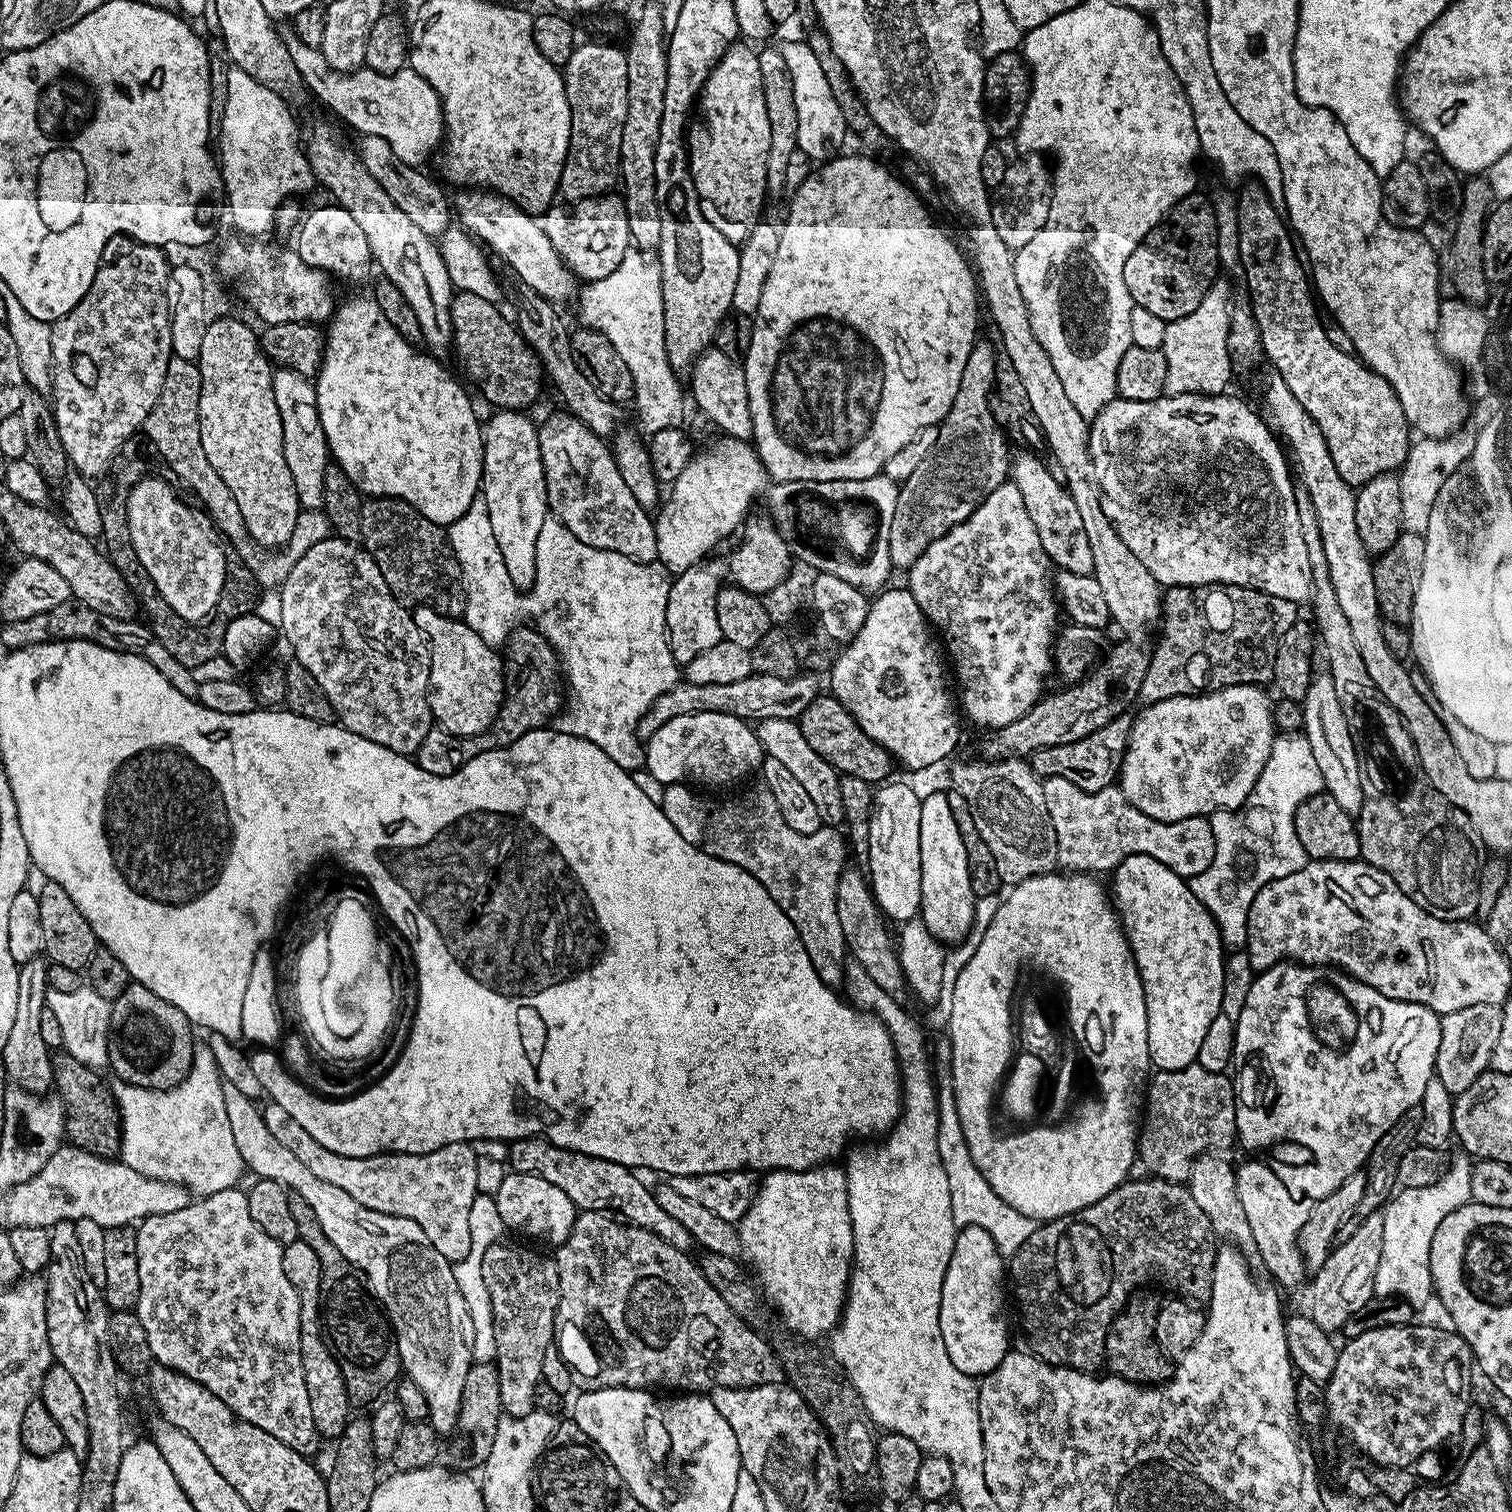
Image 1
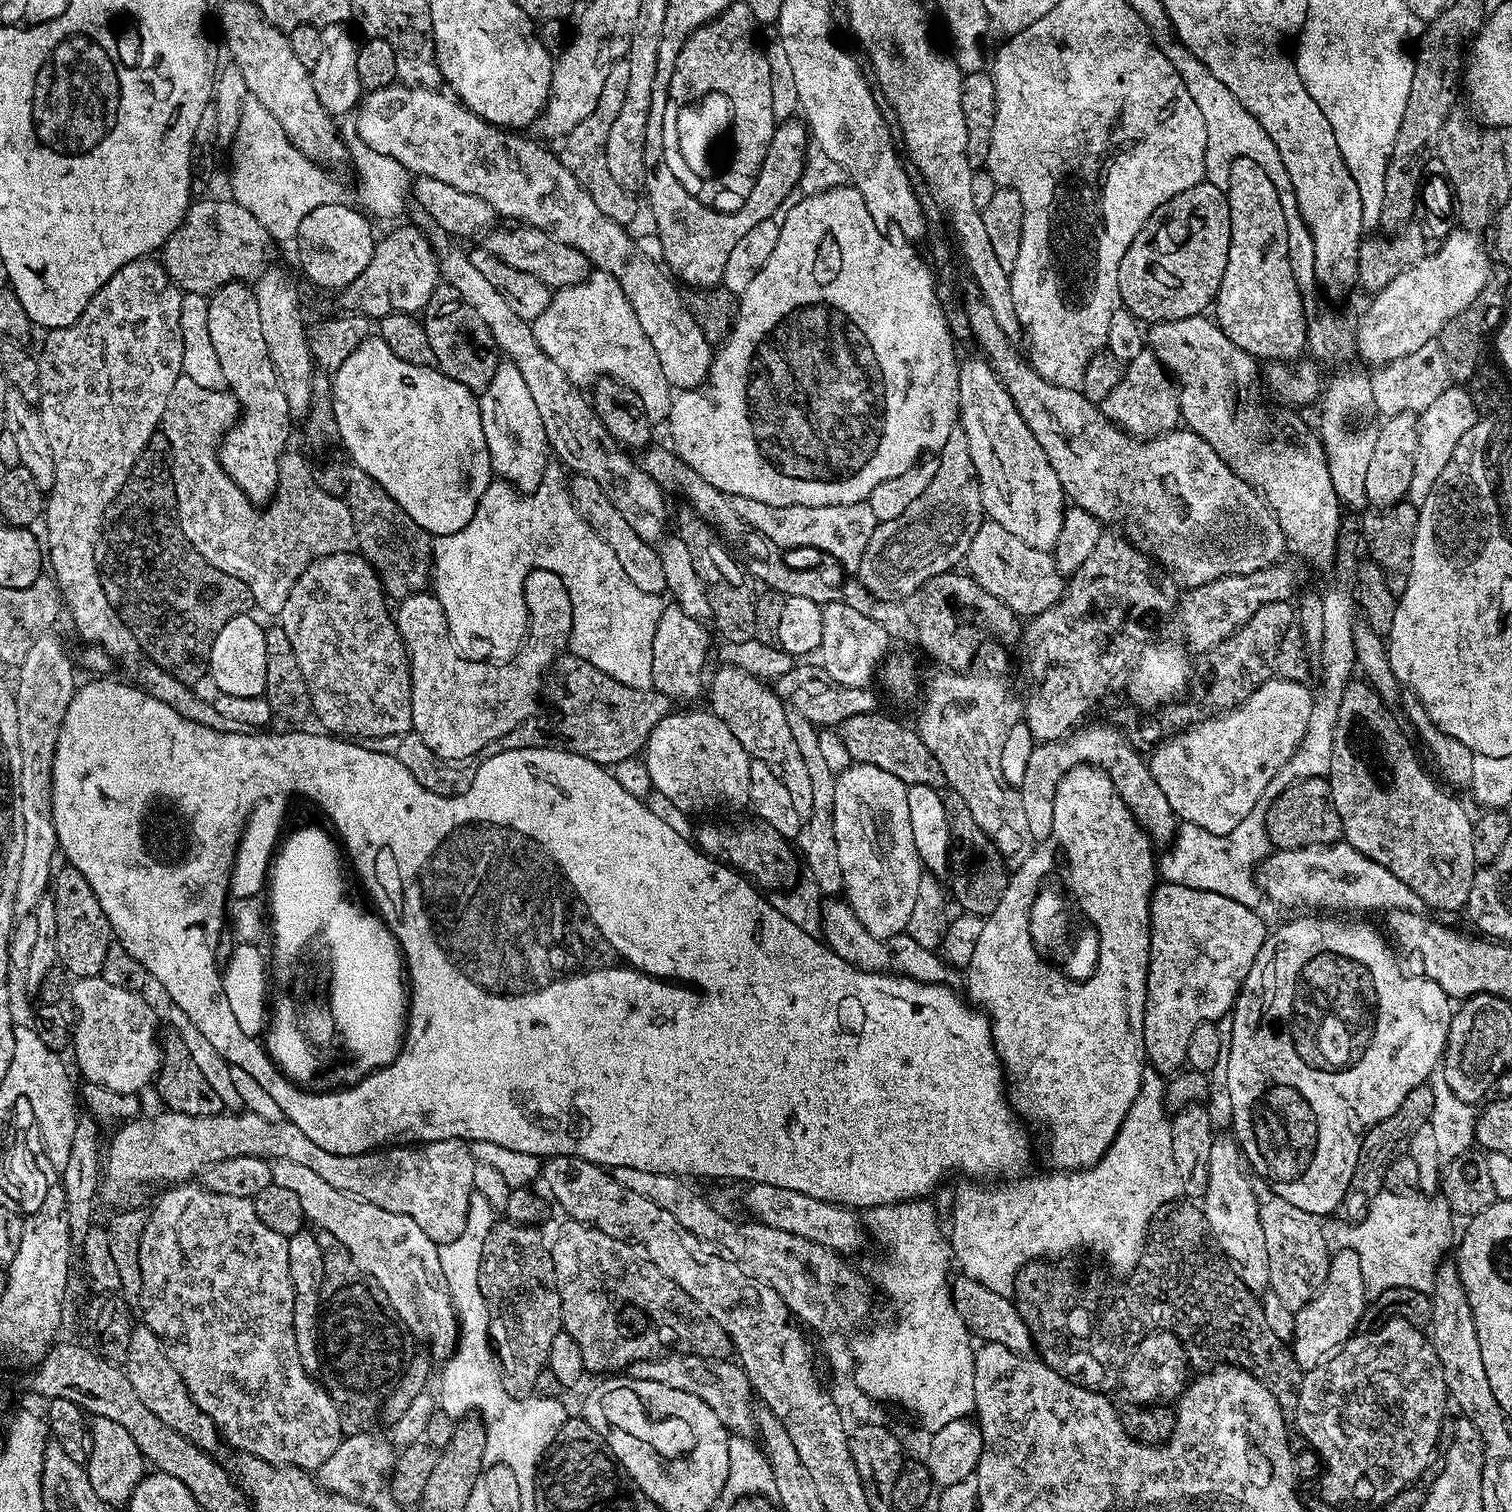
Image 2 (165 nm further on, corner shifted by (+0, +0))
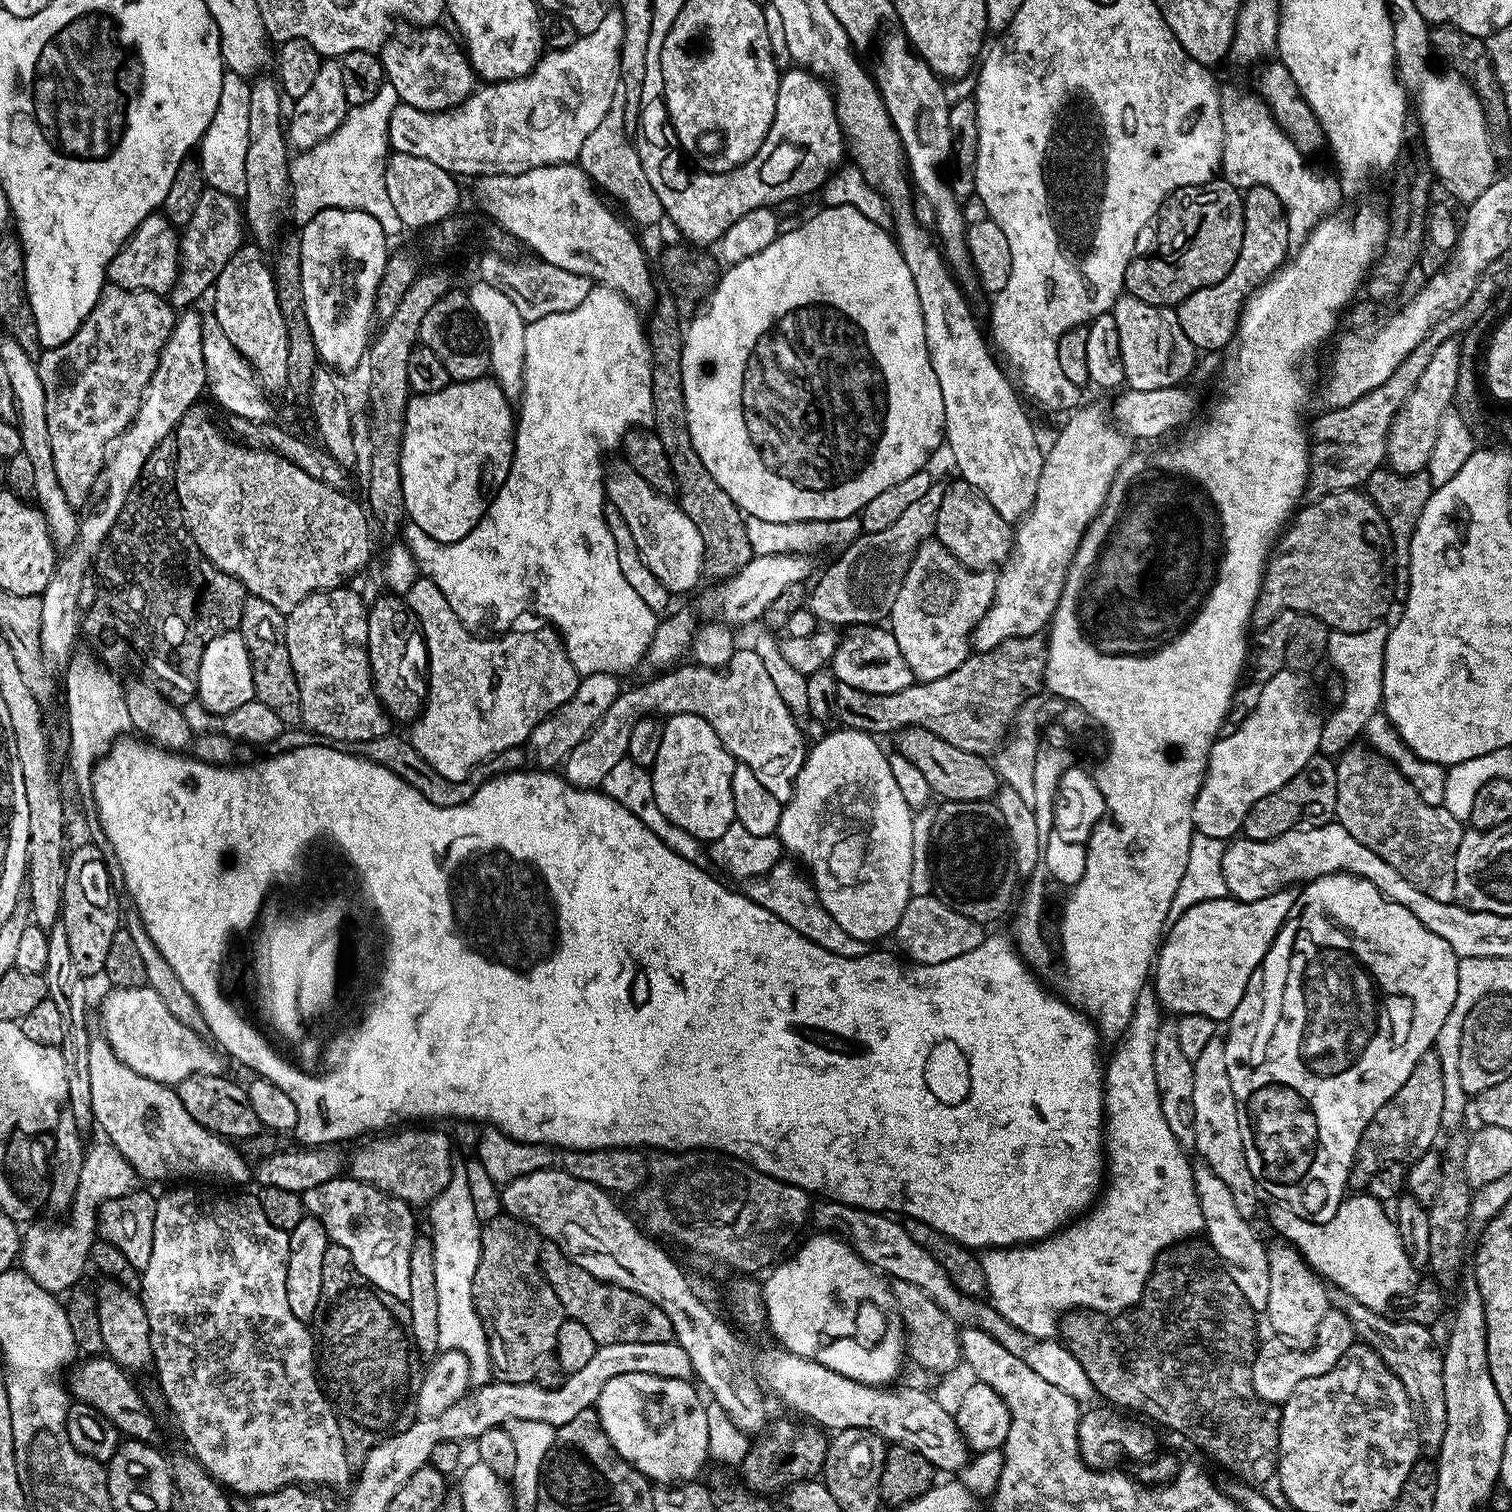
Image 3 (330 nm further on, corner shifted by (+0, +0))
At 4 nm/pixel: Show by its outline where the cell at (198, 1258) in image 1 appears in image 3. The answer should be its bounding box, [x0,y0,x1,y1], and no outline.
[138,1186,350,1494]

